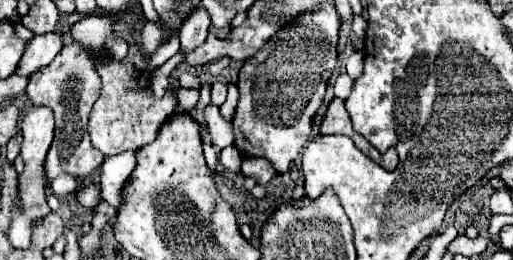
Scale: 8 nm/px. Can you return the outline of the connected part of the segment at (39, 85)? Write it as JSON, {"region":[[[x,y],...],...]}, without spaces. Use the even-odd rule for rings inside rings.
{"region":[[[72,42],[70,46],[64,46],[58,52],[58,56],[50,62],[50,66],[42,66],[28,80],[30,82],[26,86],[26,94],[32,100],[32,104],[52,108],[54,116],[56,116],[54,142],[52,142],[46,162],[44,162],[46,180],[54,180],[58,174],[86,178],[90,172],[100,168],[100,164],[104,160],[104,156],[90,144],[90,136],[86,130],[86,122],[88,122],[92,104],[96,102],[98,90],[100,90],[100,76],[94,70],[92,54],[86,52],[80,42]],[[64,82],[68,86],[68,92],[64,92]]]}

